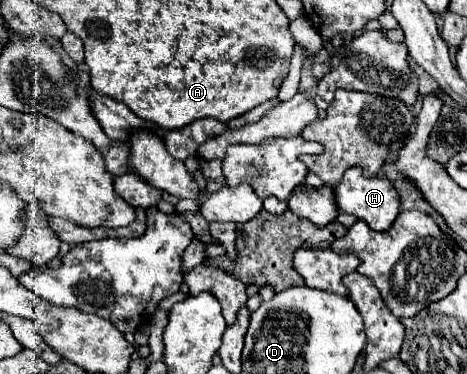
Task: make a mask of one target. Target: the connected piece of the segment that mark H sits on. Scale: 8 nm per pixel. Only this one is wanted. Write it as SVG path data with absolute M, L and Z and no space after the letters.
M360 166L348 168L344 172L344 178L340 180L340 184L334 186L334 190L336 190L336 202L338 202L340 212L352 214L352 216L364 220L366 224L370 224L372 230L378 230L378 232L388 230L394 224L396 216L400 214L400 196L398 196L398 190L392 186L392 182L384 176L366 178L362 174Z

